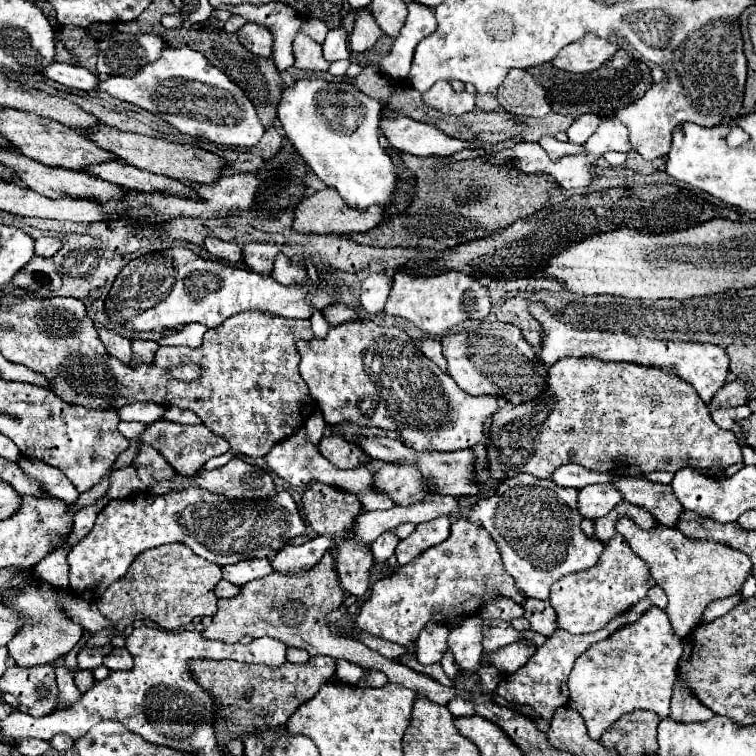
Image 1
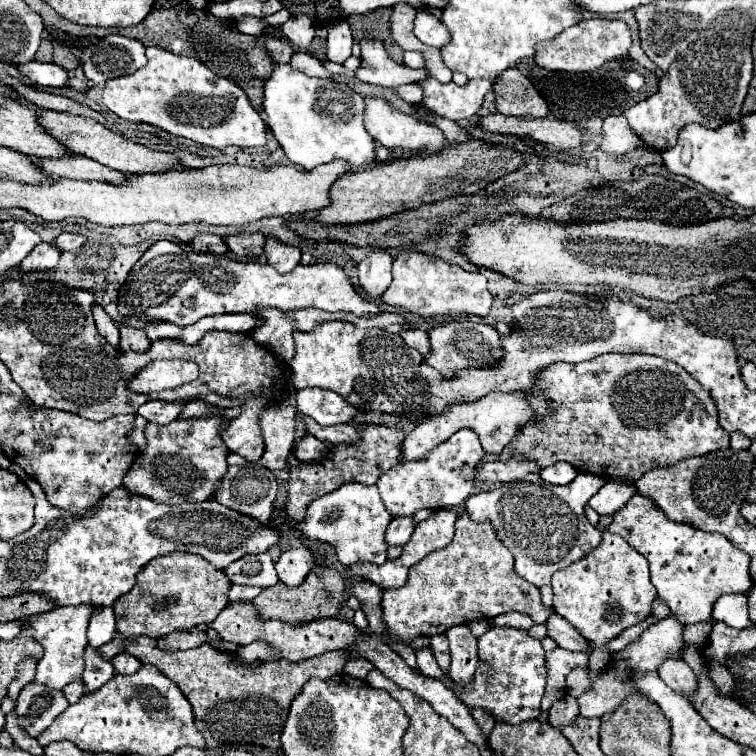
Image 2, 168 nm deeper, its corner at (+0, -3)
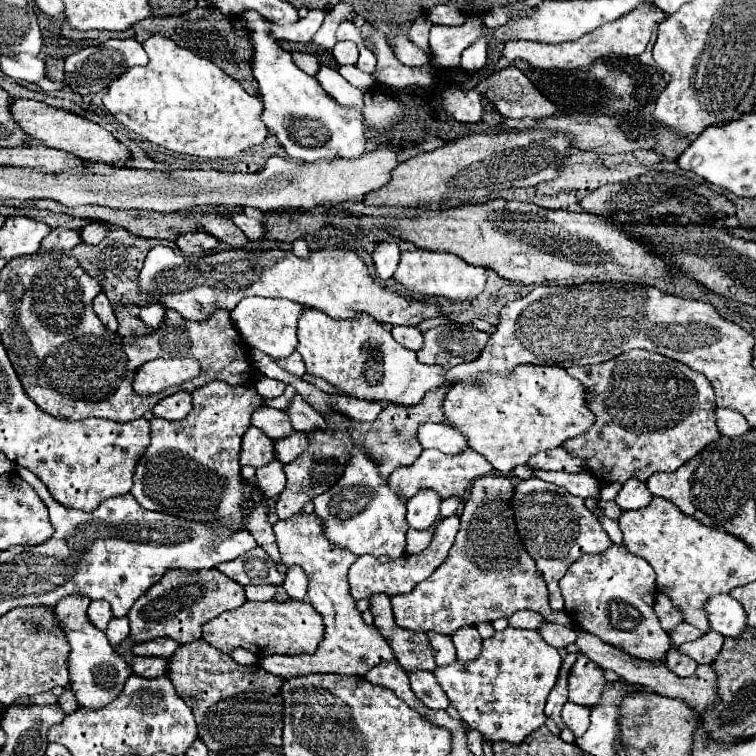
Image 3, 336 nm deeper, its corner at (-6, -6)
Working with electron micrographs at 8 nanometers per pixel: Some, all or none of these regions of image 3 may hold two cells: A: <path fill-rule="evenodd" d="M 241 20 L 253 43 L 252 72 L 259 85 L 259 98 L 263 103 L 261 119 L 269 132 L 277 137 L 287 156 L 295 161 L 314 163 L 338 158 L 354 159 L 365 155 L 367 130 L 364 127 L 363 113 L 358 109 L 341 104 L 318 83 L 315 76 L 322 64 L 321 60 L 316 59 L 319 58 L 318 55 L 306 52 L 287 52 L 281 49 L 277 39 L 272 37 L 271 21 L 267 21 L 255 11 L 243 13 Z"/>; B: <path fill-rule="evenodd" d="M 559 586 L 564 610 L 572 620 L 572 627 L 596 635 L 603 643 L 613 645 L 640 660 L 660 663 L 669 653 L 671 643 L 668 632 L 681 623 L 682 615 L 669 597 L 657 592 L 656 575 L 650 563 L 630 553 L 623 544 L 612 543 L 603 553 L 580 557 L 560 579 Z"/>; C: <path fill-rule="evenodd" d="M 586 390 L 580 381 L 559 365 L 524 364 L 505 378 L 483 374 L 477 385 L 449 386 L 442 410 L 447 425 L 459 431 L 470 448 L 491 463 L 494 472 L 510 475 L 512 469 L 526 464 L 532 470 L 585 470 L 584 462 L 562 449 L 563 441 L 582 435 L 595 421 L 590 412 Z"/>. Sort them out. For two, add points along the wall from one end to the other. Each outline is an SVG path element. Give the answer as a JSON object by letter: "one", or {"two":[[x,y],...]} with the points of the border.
{"A":{"two":[[291,52],[291,60],[299,68],[314,76]]},"B":{"two":[[657,592],[653,611],[657,616],[659,624],[667,632]]},"C":{"two":[[560,446],[558,445],[532,454],[526,463]]}}

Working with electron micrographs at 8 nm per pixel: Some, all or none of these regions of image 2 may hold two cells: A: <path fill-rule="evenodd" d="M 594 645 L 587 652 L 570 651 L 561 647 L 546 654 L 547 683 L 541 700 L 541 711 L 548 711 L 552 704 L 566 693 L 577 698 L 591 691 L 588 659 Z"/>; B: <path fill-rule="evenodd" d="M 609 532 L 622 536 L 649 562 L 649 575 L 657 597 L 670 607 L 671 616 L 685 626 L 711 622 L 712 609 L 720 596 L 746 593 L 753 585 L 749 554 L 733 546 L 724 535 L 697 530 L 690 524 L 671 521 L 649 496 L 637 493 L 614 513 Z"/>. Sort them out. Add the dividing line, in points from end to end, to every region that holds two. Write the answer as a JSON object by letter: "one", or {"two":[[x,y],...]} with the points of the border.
{"A":{"two":[[586,667],[576,666],[565,677],[567,692]]},"B":"one"}

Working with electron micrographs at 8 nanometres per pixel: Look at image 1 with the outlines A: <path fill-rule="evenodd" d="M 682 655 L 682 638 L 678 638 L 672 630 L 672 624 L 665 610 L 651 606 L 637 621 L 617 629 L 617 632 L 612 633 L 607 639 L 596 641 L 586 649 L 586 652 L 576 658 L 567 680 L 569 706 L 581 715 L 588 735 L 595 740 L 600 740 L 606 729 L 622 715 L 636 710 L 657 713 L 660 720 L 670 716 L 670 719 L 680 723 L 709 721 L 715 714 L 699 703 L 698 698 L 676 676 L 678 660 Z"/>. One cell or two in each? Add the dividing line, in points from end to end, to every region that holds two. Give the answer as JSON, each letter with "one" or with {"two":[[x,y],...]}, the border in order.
{"A":{"two":[[678,679],[673,684],[669,715]]}}

